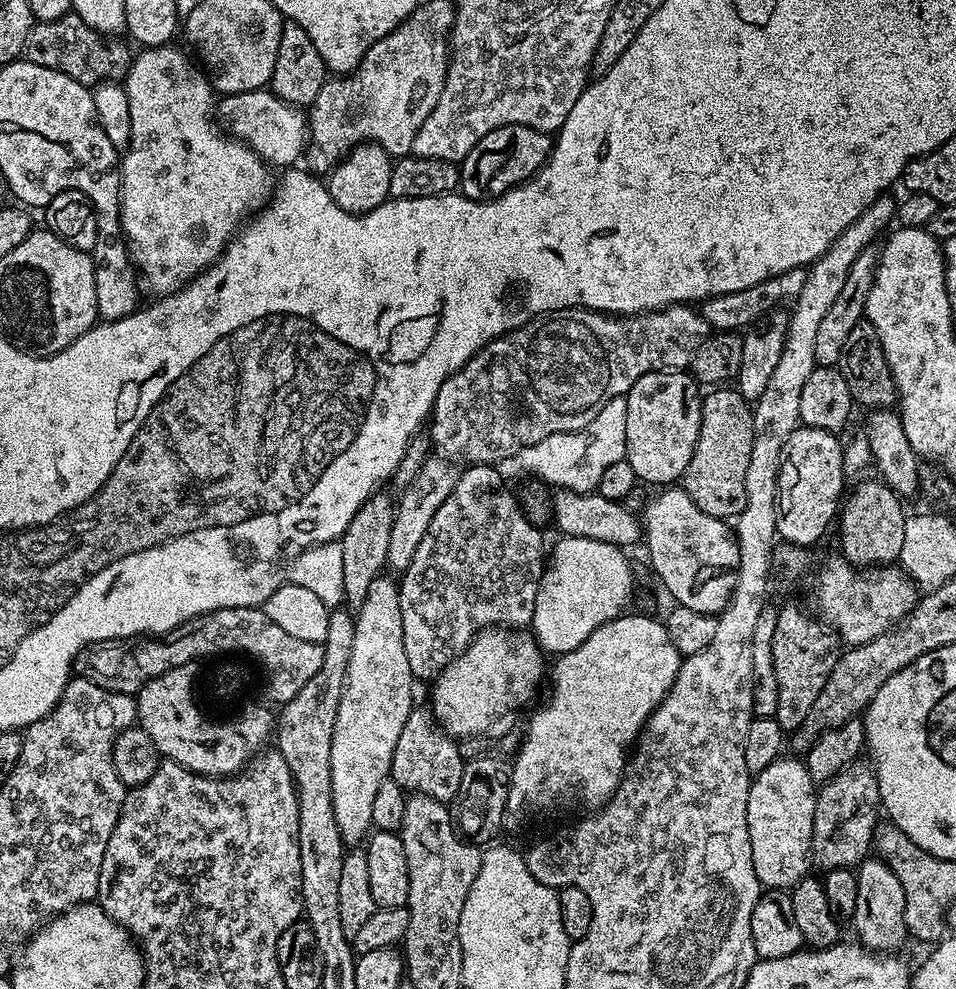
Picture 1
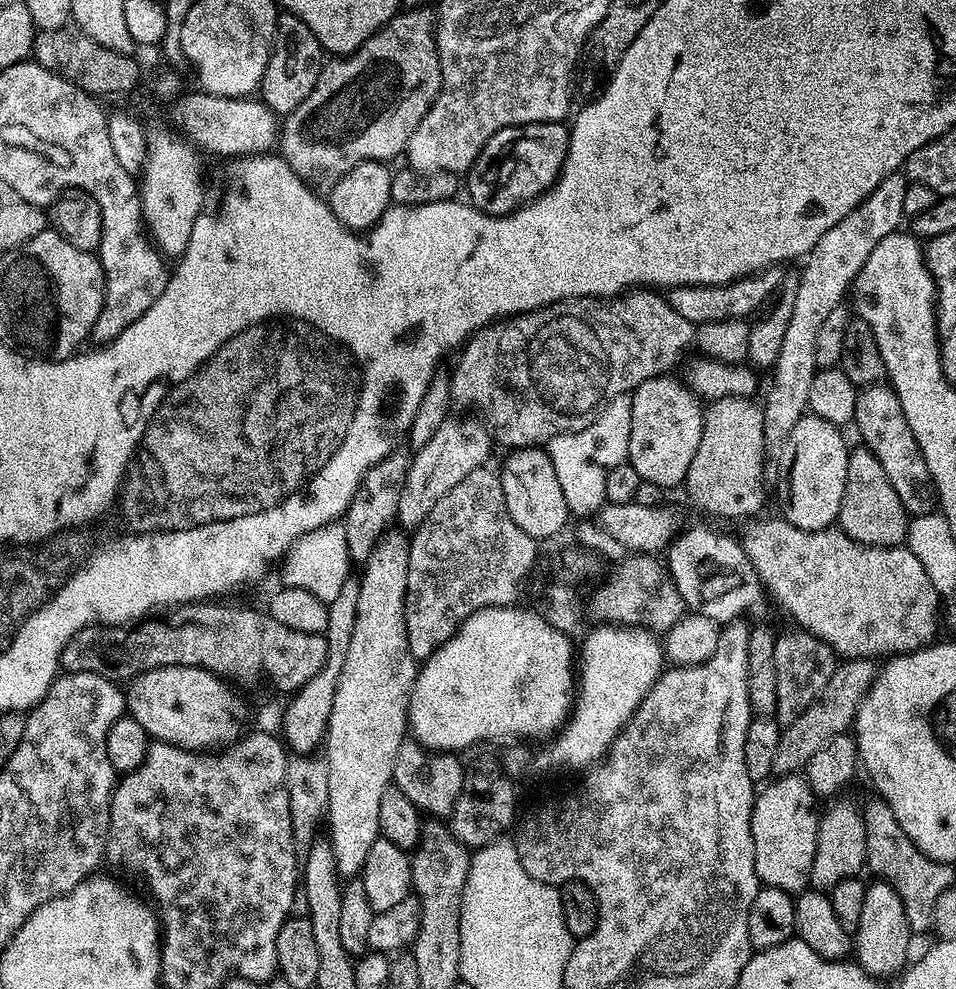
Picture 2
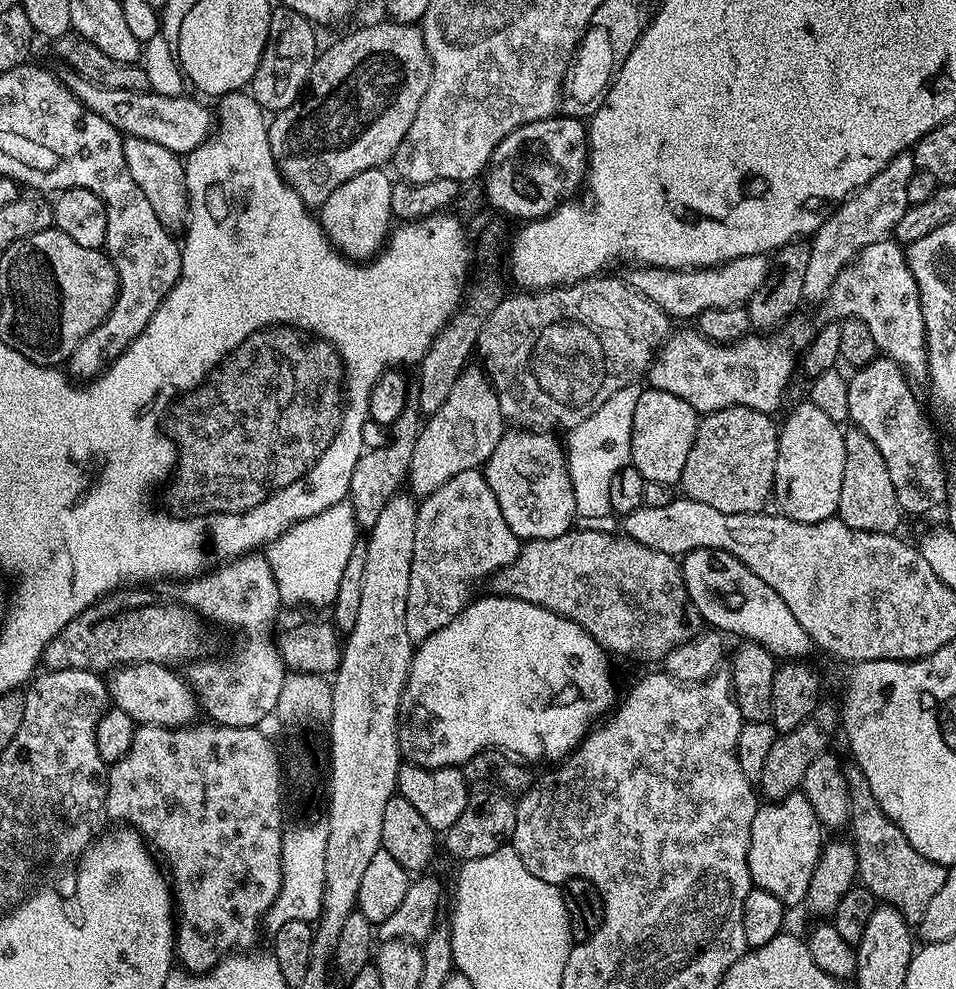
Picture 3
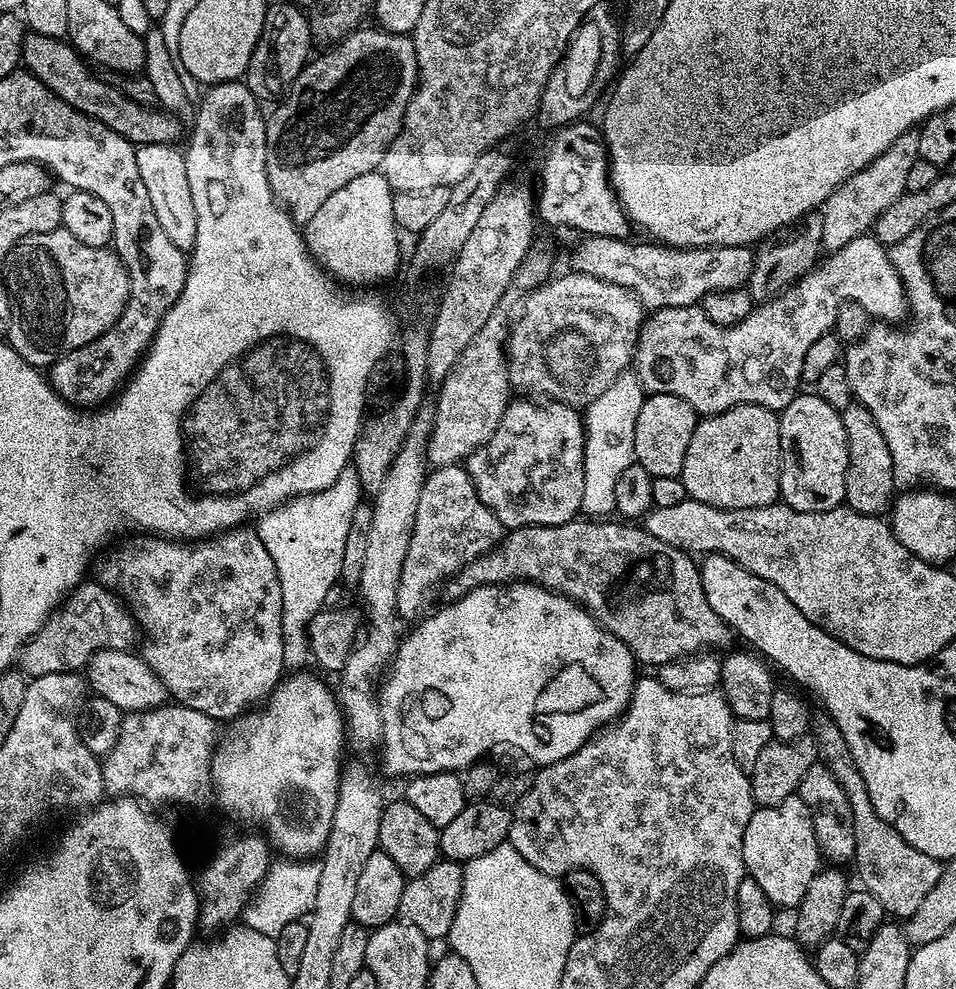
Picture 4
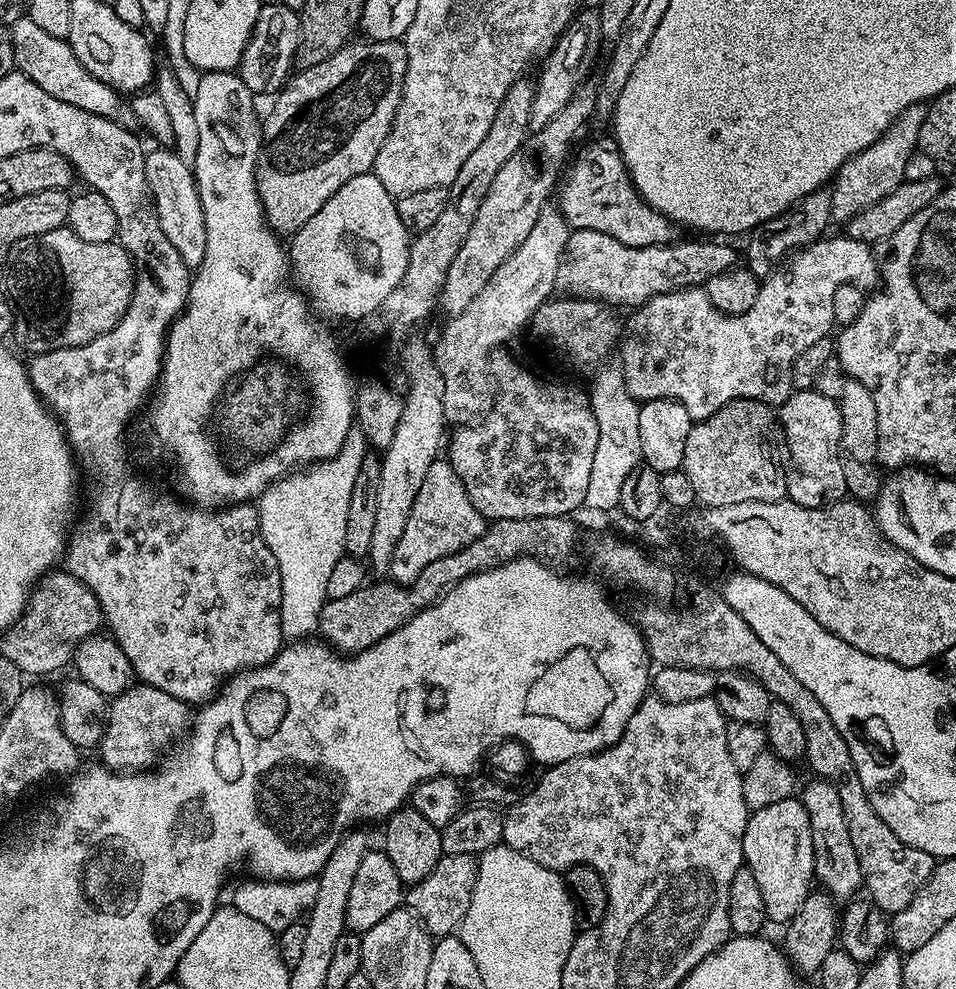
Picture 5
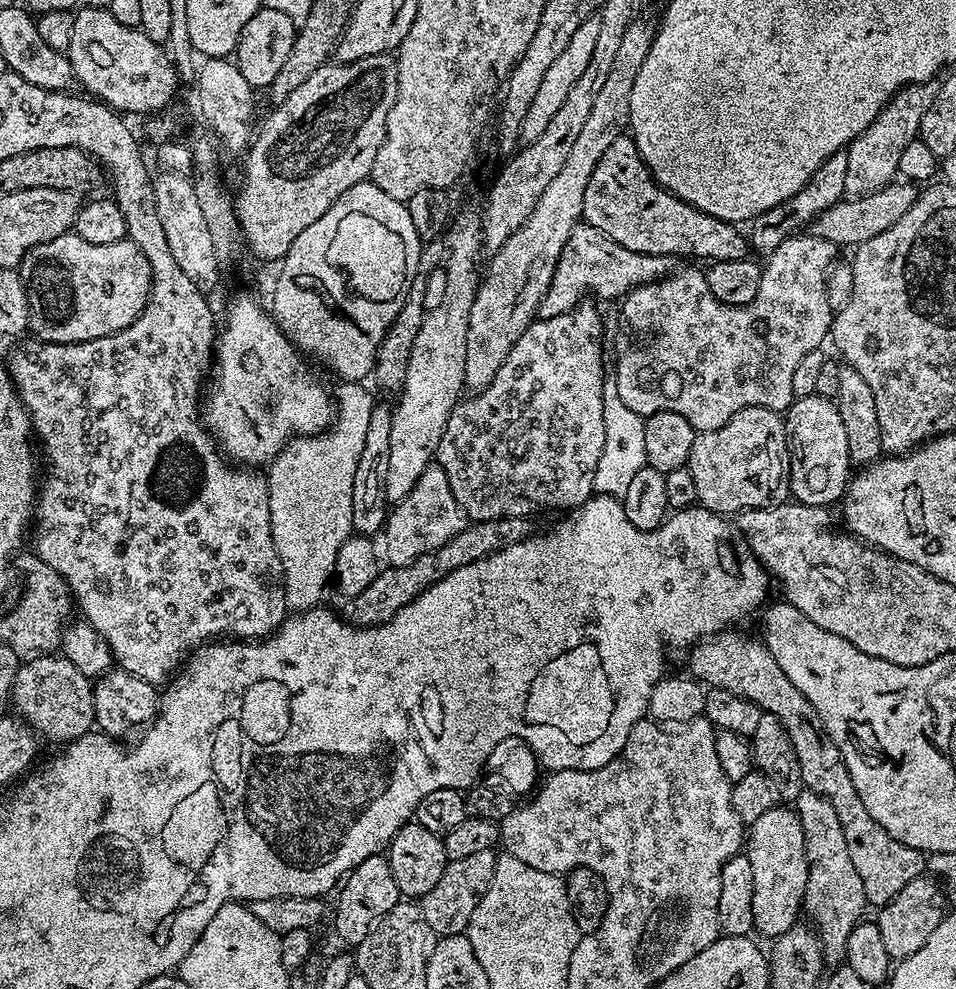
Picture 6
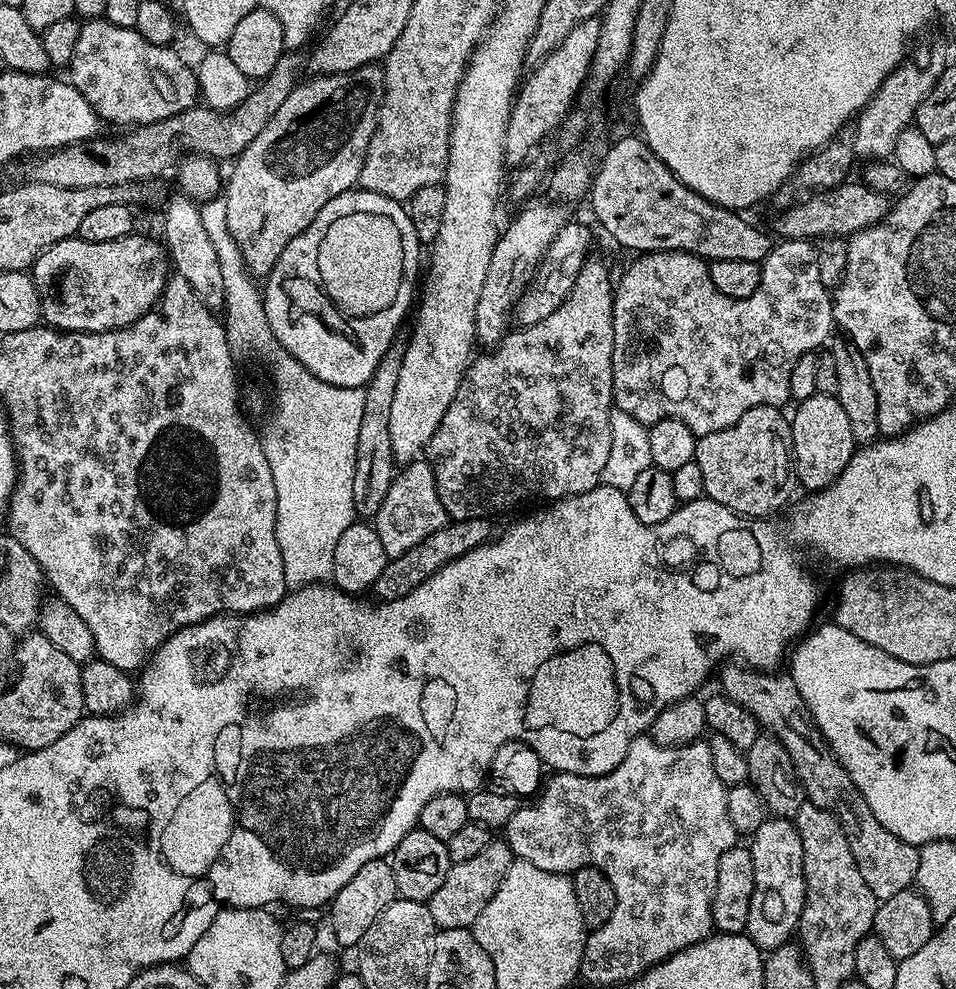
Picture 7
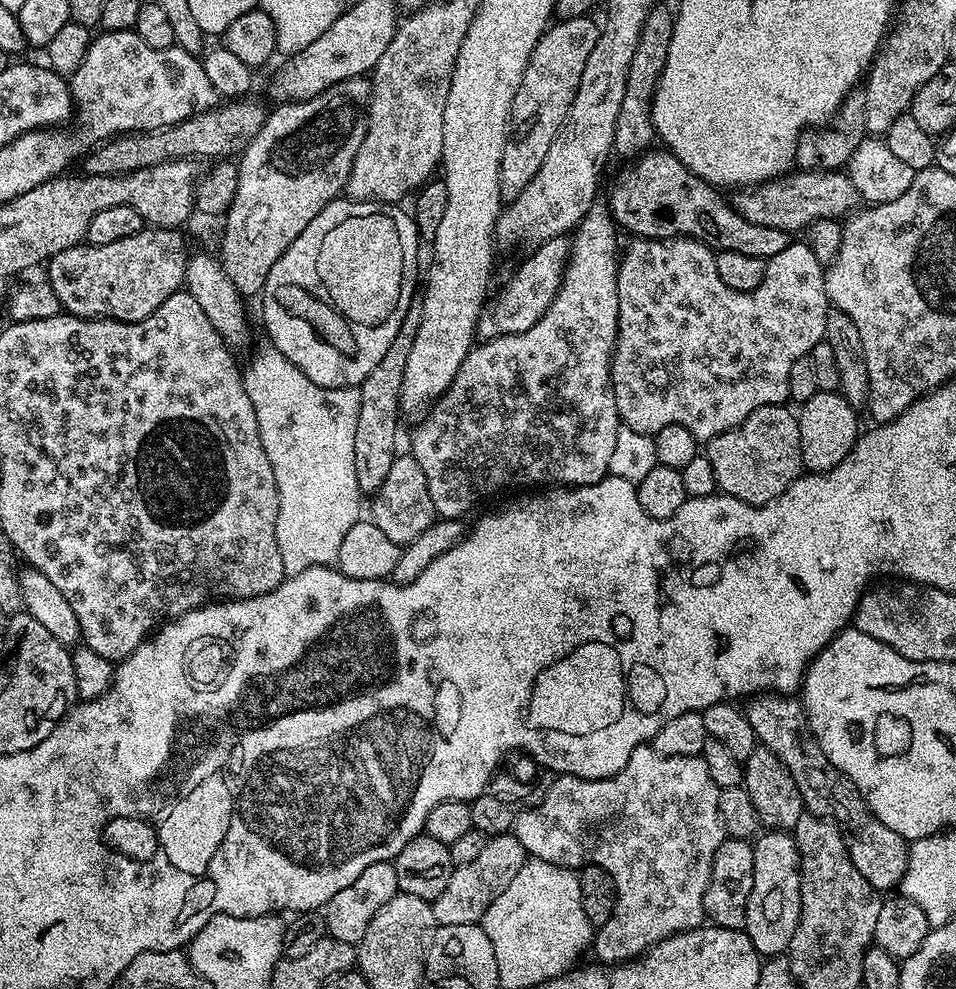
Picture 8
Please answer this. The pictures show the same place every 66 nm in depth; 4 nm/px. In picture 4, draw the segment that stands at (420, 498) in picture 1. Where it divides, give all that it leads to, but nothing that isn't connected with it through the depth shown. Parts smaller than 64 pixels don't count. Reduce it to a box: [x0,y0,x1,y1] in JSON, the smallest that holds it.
[428,314,510,466]

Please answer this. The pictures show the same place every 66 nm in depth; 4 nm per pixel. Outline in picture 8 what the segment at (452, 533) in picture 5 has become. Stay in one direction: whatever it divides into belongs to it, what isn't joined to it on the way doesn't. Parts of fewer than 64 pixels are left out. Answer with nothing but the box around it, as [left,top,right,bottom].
[371,454,438,546]

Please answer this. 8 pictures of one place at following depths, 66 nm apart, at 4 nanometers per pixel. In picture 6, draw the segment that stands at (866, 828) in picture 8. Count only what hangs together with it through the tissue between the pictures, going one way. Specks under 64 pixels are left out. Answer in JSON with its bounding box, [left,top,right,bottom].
[687,630,925,905]

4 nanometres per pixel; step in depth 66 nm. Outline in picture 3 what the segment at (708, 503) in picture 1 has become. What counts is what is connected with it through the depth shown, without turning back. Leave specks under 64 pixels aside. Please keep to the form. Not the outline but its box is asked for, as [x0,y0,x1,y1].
[679,404,778,514]

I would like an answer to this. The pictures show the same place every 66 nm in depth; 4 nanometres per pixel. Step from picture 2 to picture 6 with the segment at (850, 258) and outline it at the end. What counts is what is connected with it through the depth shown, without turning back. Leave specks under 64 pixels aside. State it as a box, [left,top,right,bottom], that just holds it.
[846,79,939,197]

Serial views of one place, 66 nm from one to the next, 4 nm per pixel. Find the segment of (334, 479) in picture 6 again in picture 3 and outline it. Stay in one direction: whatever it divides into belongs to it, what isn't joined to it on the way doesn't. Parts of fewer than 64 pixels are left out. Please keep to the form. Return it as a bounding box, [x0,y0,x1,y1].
[266,499,358,609]

